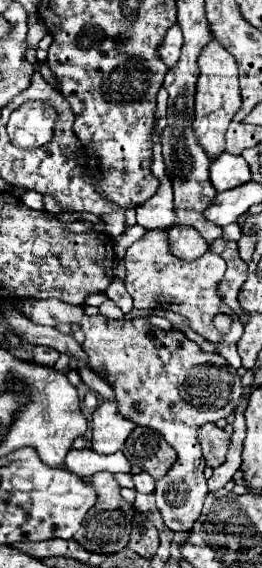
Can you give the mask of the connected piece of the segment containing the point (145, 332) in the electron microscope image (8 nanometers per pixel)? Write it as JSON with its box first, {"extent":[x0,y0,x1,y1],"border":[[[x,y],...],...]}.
{"extent":[19,300,243,532],"border":[[[19,300],[21,312],[37,324],[55,326],[55,314],[57,322],[77,322],[81,330],[85,332],[85,354],[89,358],[89,364],[97,376],[101,376],[113,390],[115,390],[115,402],[119,406],[119,412],[133,420],[137,426],[147,426],[165,436],[165,440],[177,450],[177,462],[167,472],[165,478],[157,480],[155,496],[157,496],[157,508],[163,516],[163,522],[171,530],[189,532],[193,528],[193,522],[199,518],[203,500],[207,490],[207,480],[203,476],[205,458],[199,444],[199,428],[207,422],[217,422],[219,418],[227,418],[233,414],[241,394],[243,384],[241,376],[229,362],[213,352],[203,352],[193,340],[189,340],[179,330],[161,330],[153,326],[147,318],[121,318],[121,320],[109,320],[101,314],[97,316],[85,316],[81,306],[69,306],[59,300]]]}

